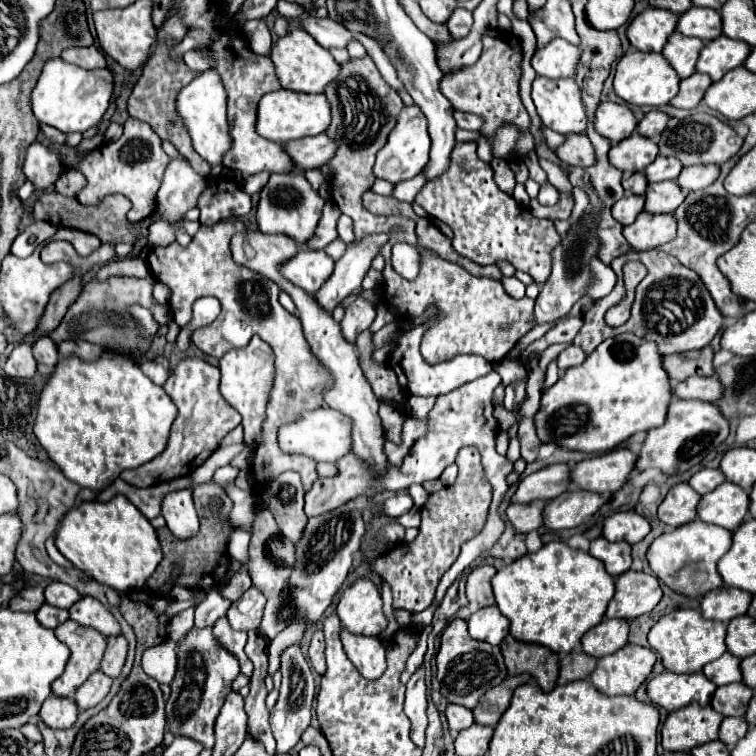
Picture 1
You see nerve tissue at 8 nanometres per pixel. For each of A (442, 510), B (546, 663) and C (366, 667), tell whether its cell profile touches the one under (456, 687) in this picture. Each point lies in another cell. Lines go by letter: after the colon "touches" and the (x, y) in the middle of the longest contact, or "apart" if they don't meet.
A: apart
B: touches (503, 660)
C: apart

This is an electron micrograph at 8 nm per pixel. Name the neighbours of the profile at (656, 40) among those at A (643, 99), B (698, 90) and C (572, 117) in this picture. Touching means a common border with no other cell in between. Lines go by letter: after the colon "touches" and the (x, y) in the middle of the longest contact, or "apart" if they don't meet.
A: touches (646, 51)
B: apart
C: apart

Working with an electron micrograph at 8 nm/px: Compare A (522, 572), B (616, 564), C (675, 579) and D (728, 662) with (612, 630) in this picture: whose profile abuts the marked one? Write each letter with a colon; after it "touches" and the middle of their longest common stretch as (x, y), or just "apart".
A: touches (587, 631)
B: apart
C: apart
D: apart

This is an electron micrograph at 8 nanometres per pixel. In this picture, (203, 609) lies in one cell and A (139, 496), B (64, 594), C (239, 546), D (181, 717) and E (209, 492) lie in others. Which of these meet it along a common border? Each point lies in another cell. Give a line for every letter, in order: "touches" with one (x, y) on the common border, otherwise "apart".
A: apart
B: apart
C: apart
D: touches (202, 627)
E: touches (210, 587)

